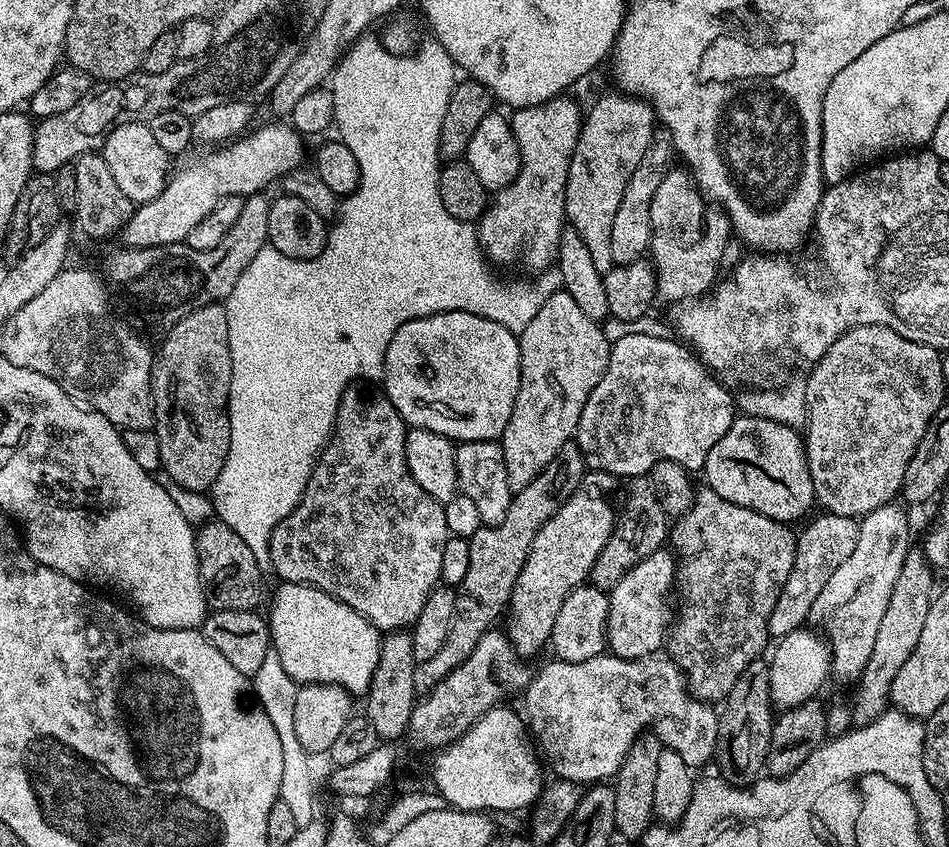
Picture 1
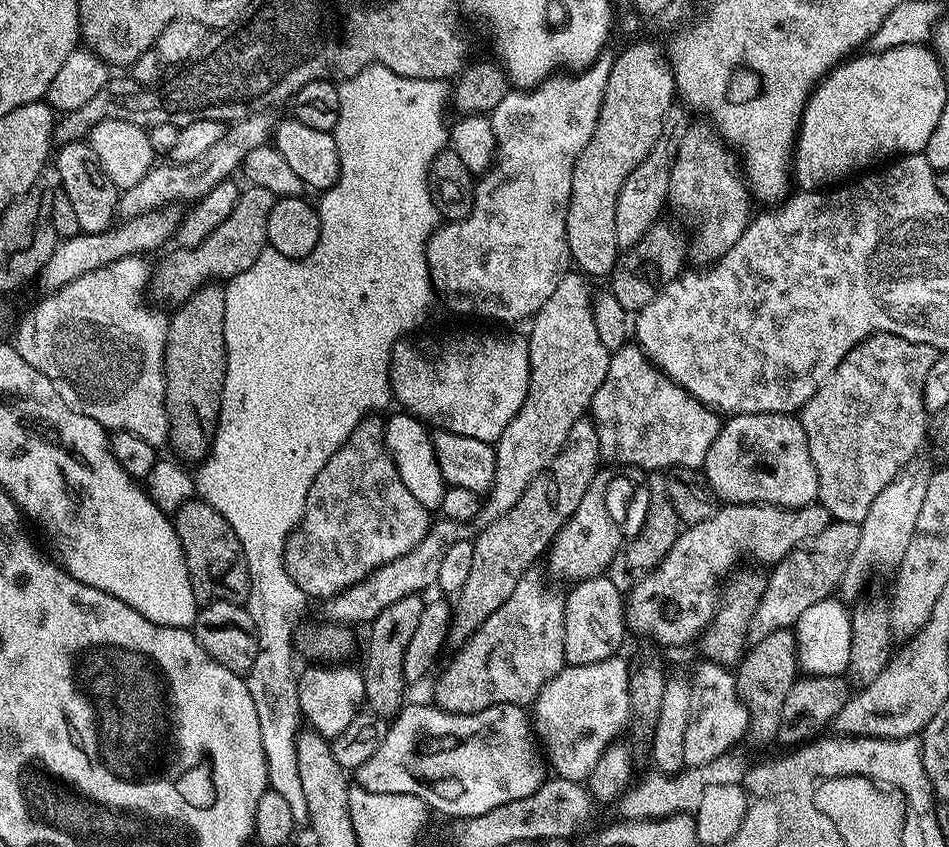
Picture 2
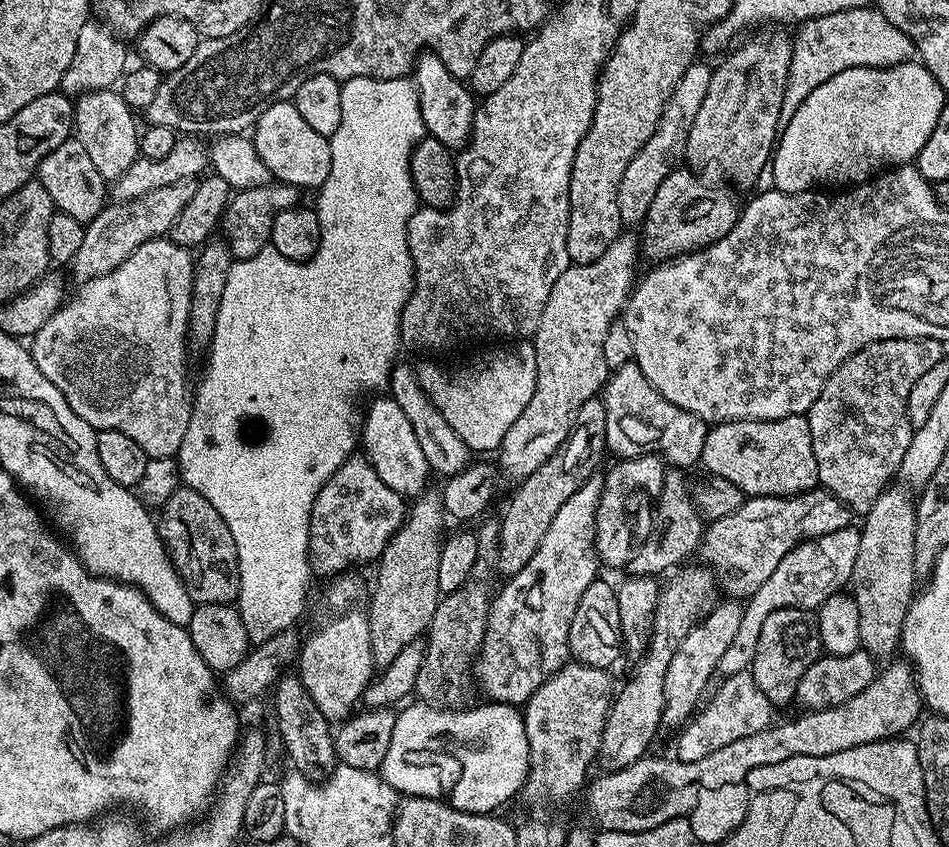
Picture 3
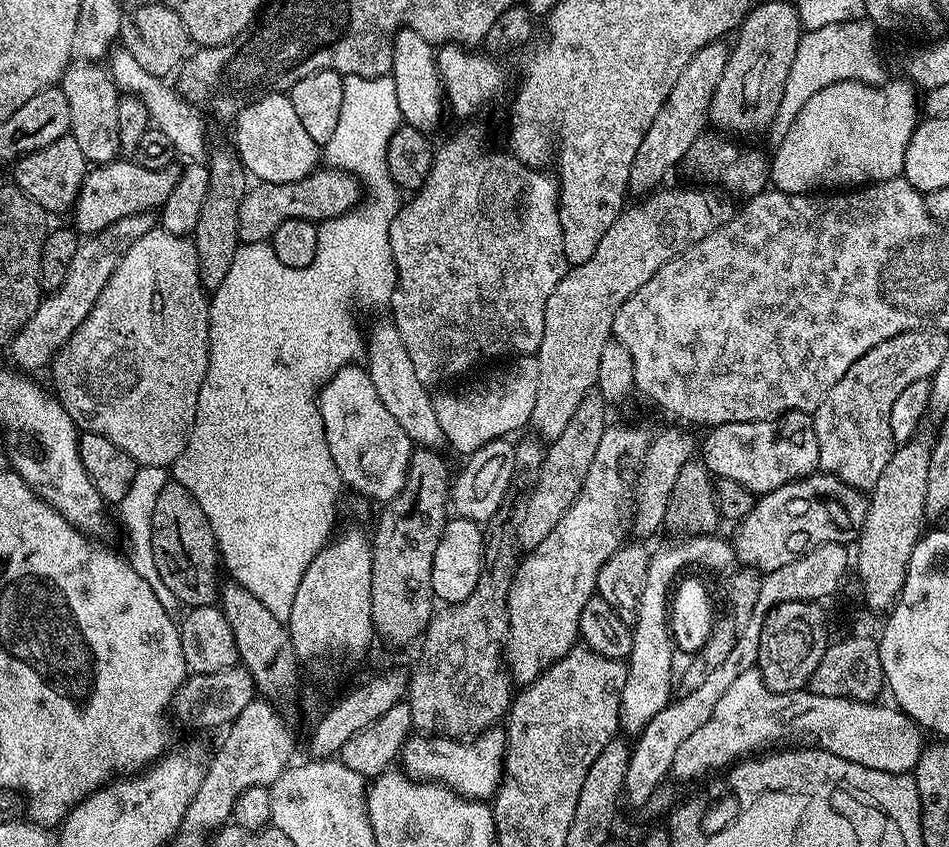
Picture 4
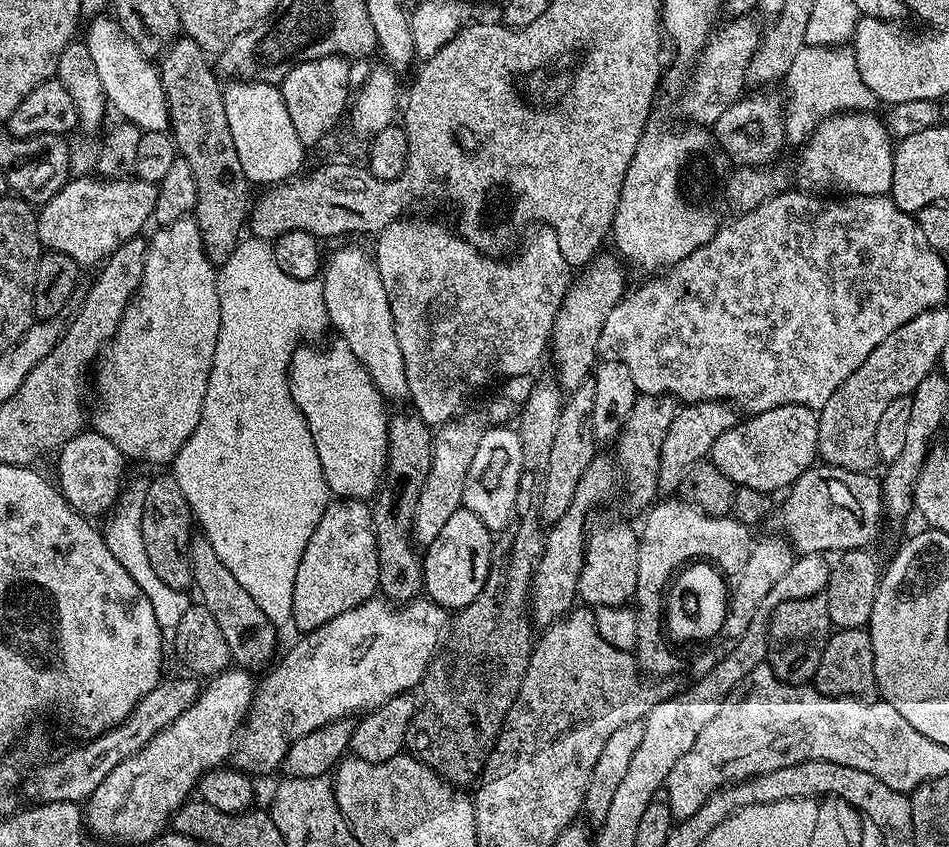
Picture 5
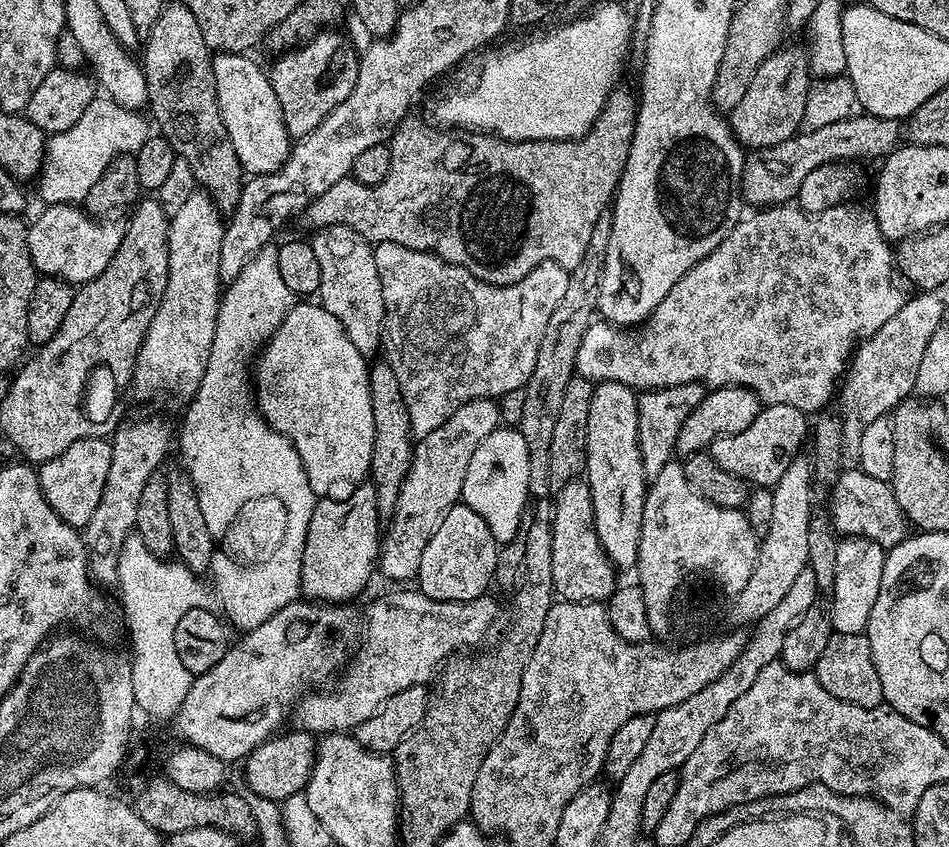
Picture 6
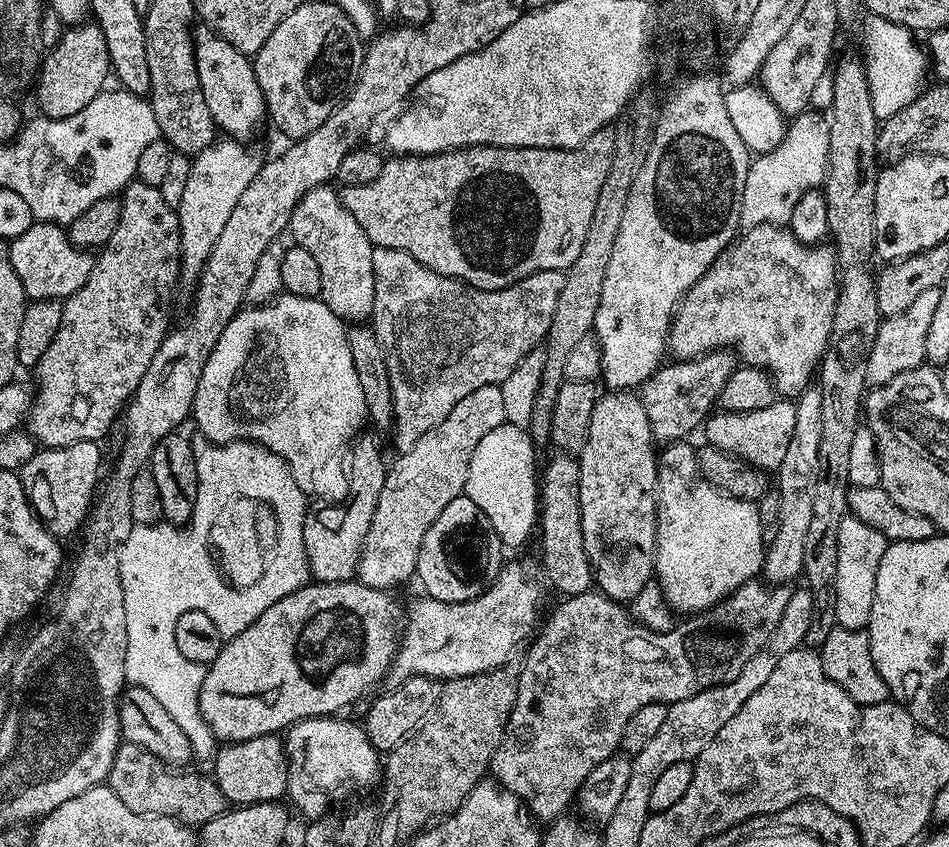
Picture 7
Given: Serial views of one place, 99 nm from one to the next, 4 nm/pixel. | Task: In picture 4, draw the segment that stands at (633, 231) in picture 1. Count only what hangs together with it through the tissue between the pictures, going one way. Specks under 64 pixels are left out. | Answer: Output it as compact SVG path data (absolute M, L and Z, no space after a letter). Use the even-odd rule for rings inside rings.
M717 42L702 46L702 50L698 50L698 54L690 58L690 63L686 65L686 70L682 70L678 82L674 82L674 90L670 90L670 98L662 102L662 110L658 110L654 122L650 122L650 130L646 130L646 138L642 138L642 146L638 146L638 154L634 154L634 166L630 166L628 179L628 187L633 193L651 193L661 183L659 180L675 164L679 165L683 161L686 150L694 146L694 138L704 133L709 123L708 111L712 105L714 90L718 90L722 70L726 70L729 51L727 43Z

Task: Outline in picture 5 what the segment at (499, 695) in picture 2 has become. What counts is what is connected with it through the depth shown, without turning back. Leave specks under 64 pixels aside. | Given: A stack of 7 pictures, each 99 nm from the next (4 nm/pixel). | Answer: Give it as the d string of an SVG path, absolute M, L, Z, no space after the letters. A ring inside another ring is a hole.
M637 395L634 407L630 409L630 418L626 418L614 441L616 464L610 457L598 454L592 459L590 466L586 466L582 482L578 482L578 490L574 490L574 502L570 502L570 510L566 510L566 514L562 514L562 518L558 518L558 522L547 529L544 537L544 552L536 563L536 573L532 579L530 615L533 625L552 624L572 611L577 603L578 578L584 565L586 543L584 523L588 520L588 511L595 504L611 498L612 491L620 480L620 472L624 475L625 482L632 484L629 506L636 512L641 511L640 513L652 507L660 487L658 458L662 454L662 442L666 439L666 430L670 430L670 422L674 422L677 407L675 396Z

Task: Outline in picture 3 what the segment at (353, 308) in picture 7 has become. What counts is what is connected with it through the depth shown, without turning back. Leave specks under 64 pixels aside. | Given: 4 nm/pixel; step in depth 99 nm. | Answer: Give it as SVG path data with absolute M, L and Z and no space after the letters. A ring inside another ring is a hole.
M395 365L389 378L388 387L389 397L398 403L403 414L409 419L417 435L418 446L422 449L422 454L426 457L429 471L435 475L440 474L442 478L453 476L460 473L462 469L468 467L472 460L472 451L464 442L454 434L454 430L447 425L445 418L439 413L425 391L422 390L421 384L416 378L415 371L411 365Z

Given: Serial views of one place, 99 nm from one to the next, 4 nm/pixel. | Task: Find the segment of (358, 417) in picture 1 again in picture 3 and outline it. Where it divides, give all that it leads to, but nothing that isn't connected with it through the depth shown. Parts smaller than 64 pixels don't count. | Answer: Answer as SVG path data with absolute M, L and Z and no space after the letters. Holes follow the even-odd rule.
M363 454L349 456L318 490L310 514L308 567L313 573L335 578L355 564L379 561L393 534L402 527L406 515L405 497L399 496L378 478L374 466Z

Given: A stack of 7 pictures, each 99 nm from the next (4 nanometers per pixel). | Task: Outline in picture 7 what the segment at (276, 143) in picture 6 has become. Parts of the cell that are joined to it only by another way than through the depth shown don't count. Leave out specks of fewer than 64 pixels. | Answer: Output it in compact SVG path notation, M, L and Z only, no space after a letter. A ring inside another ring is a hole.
M207 26L195 29L194 43L198 82L202 86L202 94L206 94L206 106L210 106L210 114L217 129L233 139L249 141L249 137L255 134L256 127L266 120L264 95L252 69L252 60Z

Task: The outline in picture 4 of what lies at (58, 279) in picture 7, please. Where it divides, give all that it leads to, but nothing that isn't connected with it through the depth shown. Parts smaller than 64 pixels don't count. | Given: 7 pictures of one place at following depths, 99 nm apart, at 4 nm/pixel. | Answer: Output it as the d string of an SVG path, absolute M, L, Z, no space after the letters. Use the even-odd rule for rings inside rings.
M116 158L111 163L93 167L85 176L74 205L76 232L95 234L118 222L118 218L130 218L130 214L159 209L166 198L170 198L170 190L174 190L179 177L179 167L150 170L146 166L138 166L132 158Z

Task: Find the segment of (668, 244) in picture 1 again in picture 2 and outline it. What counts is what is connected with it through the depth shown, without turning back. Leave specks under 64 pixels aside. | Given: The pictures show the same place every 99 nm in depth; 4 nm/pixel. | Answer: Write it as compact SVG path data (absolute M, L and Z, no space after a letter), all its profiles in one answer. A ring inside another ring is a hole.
M693 123L686 130L682 142L678 142L678 154L670 170L668 187L668 204L678 215L704 212L704 217L696 224L692 244L690 240L686 248L691 263L693 260L696 263L693 265L696 266L711 266L720 260L726 254L726 250L730 250L730 246L734 246L738 238L742 238L749 220L754 215L754 204L747 185L737 175L737 161L718 139L717 133L707 123L704 124Z

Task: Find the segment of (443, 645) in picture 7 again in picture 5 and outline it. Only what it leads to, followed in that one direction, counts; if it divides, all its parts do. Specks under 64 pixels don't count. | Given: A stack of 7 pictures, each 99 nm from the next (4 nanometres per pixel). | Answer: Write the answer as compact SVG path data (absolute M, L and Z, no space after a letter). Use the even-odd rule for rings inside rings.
M373 598L362 602L354 610L346 610L346 614L338 614L338 618L332 618L312 632L303 633L299 637L301 640L284 657L281 655L275 661L271 669L273 672L264 681L259 681L252 698L252 709L236 737L231 763L240 771L259 778L275 768L279 769L290 746L294 746L298 738L310 734L310 730L370 712L390 698L411 693L436 657L449 628L449 609L438 606L433 600L417 598L397 606L387 599Z

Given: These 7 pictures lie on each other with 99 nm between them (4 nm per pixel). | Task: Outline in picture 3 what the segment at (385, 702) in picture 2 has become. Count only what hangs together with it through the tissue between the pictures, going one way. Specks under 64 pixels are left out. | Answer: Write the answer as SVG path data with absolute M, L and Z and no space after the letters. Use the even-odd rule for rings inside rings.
M425 491L411 501L404 524L390 538L378 561L376 589L366 607L372 662L377 669L390 666L405 646L427 633L434 610L442 599L438 586L438 558L442 543L440 527L446 521L446 513L441 493L432 491Z

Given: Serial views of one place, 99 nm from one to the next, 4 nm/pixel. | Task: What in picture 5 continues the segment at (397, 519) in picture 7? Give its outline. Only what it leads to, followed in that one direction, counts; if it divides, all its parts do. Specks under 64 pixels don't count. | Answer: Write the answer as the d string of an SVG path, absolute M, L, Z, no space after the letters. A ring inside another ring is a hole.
M463 416L449 420L435 433L432 441L430 474L426 474L426 482L420 491L412 519L412 534L417 545L432 544L434 538L438 538L438 530L446 526L446 518L450 518L450 514L463 505L466 474L470 474L470 462L474 462L474 453L478 451L478 442L485 431L474 417Z

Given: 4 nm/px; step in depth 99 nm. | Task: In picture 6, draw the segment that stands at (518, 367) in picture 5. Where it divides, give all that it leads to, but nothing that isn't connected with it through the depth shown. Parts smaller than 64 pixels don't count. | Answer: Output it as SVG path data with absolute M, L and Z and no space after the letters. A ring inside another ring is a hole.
M382 242L373 247L374 266L378 266L378 282L382 282L382 302L384 303L384 335L382 337L382 352L386 357L386 363L394 370L394 375L398 378L398 383L402 386L402 398L406 398L406 410L410 414L410 426L412 427L413 437L419 438L430 434L434 430L438 430L438 426L442 426L442 422L446 422L446 418L450 418L450 414L454 414L454 410L458 410L458 406L466 406L466 402L471 400L490 400L493 398L502 398L511 392L518 392L523 389L524 385L528 383L530 374L534 374L534 364L537 361L538 346L541 345L542 336L546 331L546 326L549 324L550 314L558 307L558 302L562 301L565 296L567 280L569 276L569 269L558 266L552 260L547 260L539 264L534 270L523 273L519 278L513 279L511 284L487 284L478 278L474 278L474 274L470 274L470 270L466 270L457 264L446 262L441 256L436 256L432 252L423 252L422 250L410 250L410 246L398 246L398 242Z

